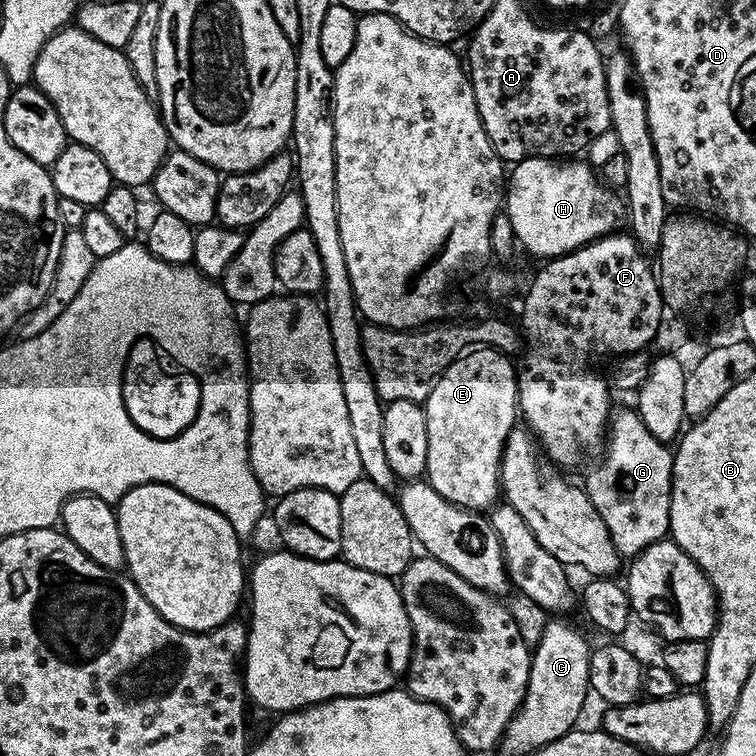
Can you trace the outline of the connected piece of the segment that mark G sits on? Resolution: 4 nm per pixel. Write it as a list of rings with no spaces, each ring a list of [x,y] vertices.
[[[639,411],[619,412],[610,420],[605,456],[597,468],[589,470],[582,487],[590,502],[594,502],[594,510],[602,514],[602,522],[606,522],[606,530],[610,530],[621,557],[631,558],[669,535],[674,452],[665,441],[646,430]]]

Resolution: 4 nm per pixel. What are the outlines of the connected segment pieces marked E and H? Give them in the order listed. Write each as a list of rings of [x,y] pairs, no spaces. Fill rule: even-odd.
[[[493,348],[472,349],[442,373],[422,405],[428,439],[426,483],[460,508],[482,512],[500,496],[501,454],[516,426],[519,407],[516,368],[509,360]]]
[[[535,156],[515,161],[506,176],[506,213],[513,227],[515,243],[521,249],[524,247],[532,256],[555,258],[594,240],[601,240],[603,236],[617,231],[616,223],[622,220],[626,212],[621,197],[616,197],[615,194],[617,193],[597,175],[593,165],[580,158]]]

